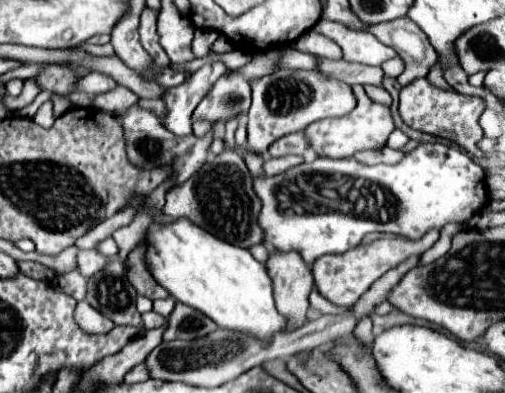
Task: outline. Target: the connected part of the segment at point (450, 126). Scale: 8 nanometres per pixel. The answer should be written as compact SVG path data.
M416 79L414 83L402 87L400 91L400 117L402 121L416 129L436 137L450 139L458 143L472 157L488 157L488 153L480 151L478 141L484 137L484 131L478 123L478 115L486 109L486 103L480 97L460 95L456 91L442 91L430 85L428 79Z

